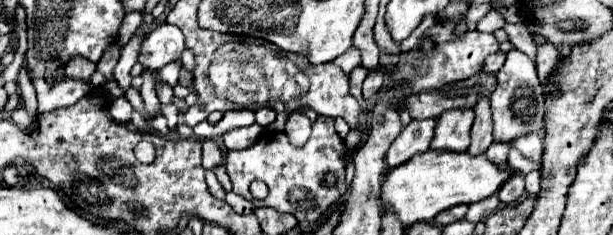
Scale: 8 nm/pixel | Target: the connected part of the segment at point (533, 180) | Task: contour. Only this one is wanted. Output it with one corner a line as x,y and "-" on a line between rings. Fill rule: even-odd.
532,171
524,179
526,179
526,193
536,195
540,189
540,171

